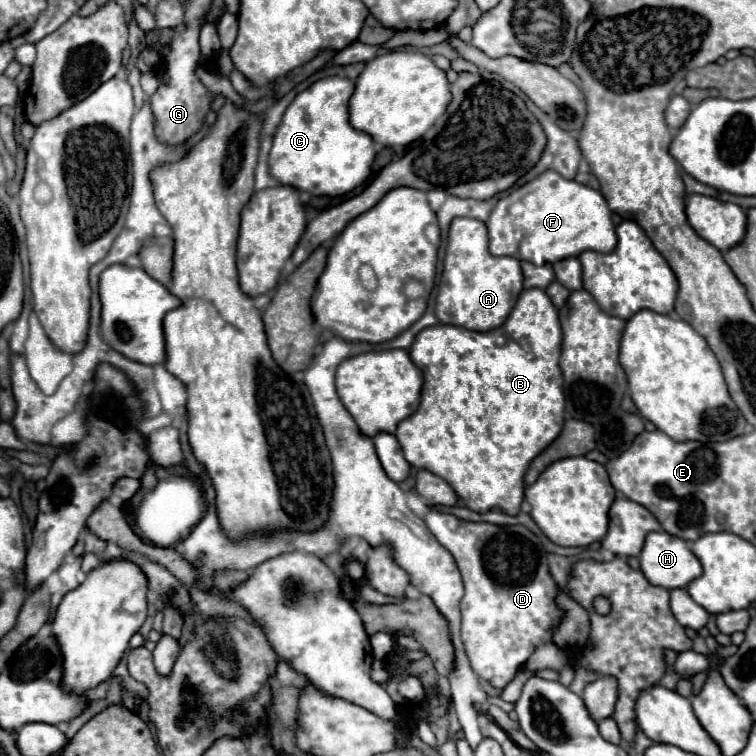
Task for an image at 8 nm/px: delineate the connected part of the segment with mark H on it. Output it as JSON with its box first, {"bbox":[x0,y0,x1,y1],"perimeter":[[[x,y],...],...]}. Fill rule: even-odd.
{"bbox":[638,531,702,589],"perimeter":[[[666,531],[650,533],[638,559],[646,579],[664,589],[686,587],[692,579],[702,575],[700,561],[688,543]]]}

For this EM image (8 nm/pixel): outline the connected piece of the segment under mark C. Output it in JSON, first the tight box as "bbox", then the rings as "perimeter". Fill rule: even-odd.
{"bbox":[268,77,374,195],"perimeter":[[[324,77],[298,93],[286,109],[278,131],[274,133],[268,157],[270,173],[282,183],[312,195],[346,195],[362,185],[372,173],[374,139],[356,131],[348,121],[348,101],[354,93],[354,81],[348,77]]]}

